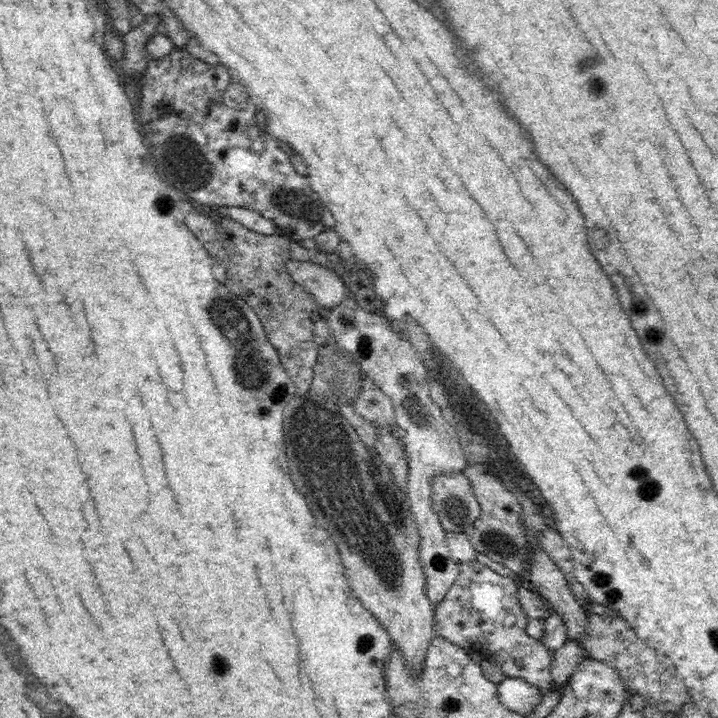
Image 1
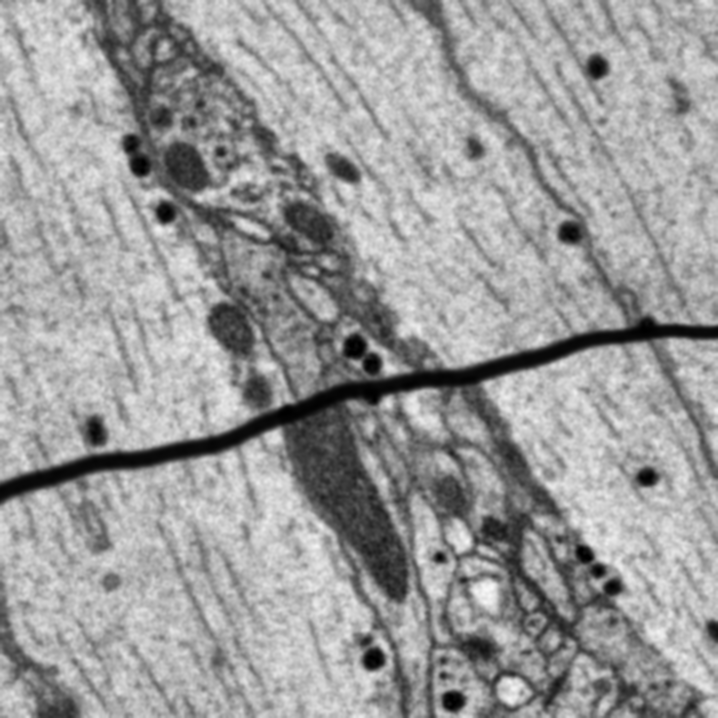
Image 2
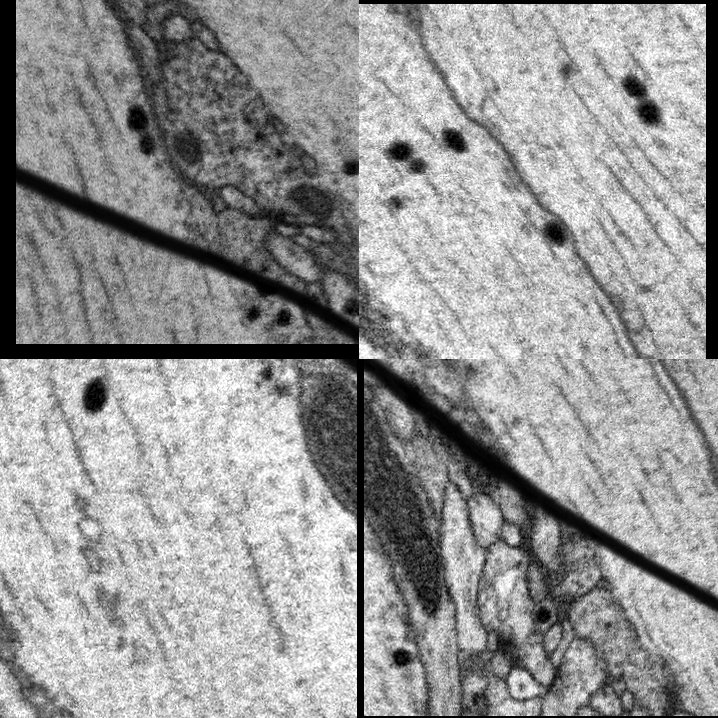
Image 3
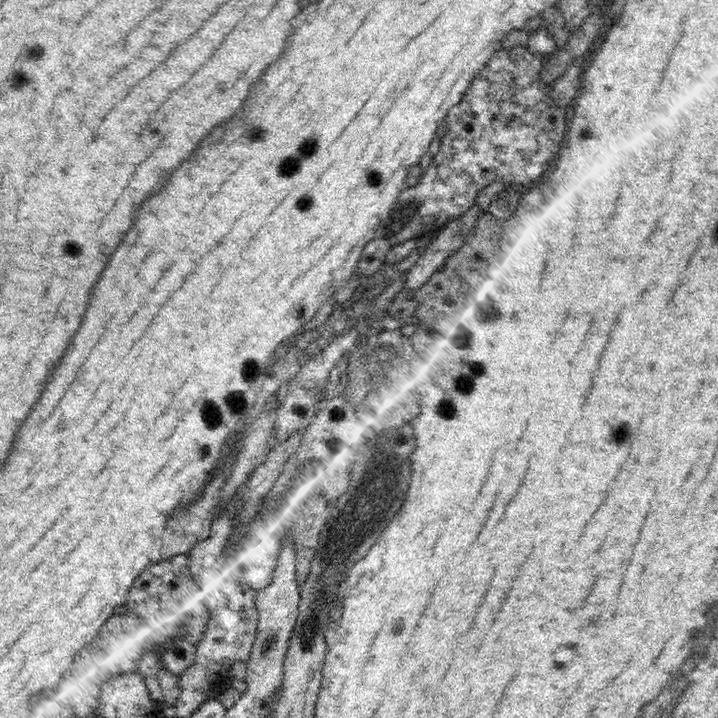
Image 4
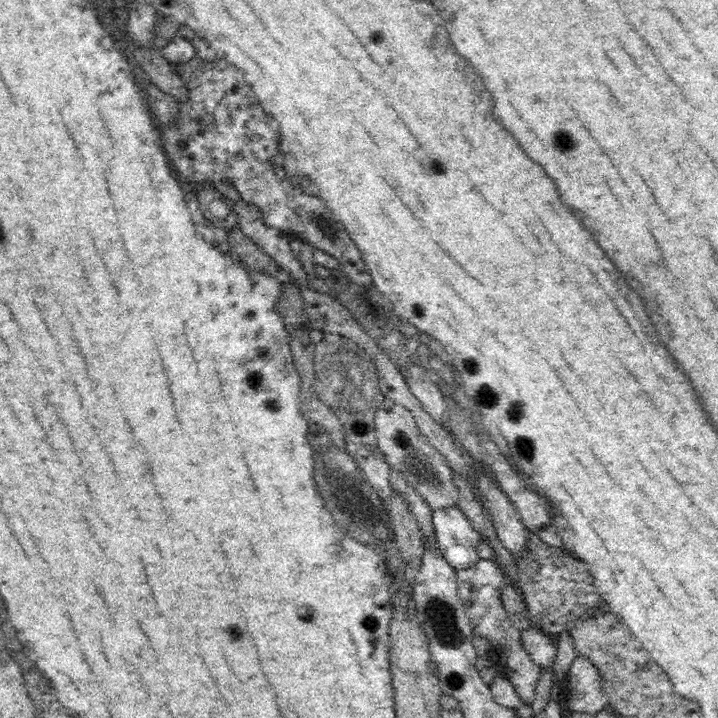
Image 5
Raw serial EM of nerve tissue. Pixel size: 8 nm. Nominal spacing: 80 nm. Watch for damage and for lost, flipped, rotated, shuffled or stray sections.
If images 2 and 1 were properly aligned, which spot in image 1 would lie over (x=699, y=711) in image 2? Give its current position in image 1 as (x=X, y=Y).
(x=700, y=717)

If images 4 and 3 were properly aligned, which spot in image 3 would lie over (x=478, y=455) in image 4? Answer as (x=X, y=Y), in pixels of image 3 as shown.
(x=238, y=421)

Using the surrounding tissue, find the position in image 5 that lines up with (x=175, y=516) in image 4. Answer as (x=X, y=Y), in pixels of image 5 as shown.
(x=552, y=512)

